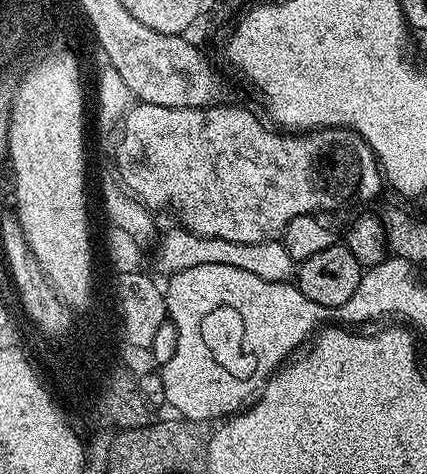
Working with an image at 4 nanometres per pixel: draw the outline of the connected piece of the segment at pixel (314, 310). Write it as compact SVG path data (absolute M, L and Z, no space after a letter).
M221 263L218 265L194 265L194 269L175 272L169 279L172 280L169 281L168 287L166 283L163 288L164 305L167 318L171 319L173 325L178 329L178 349L174 349L174 357L170 357L170 361L163 363L158 373L162 377L164 386L163 402L168 402L176 410L175 414L182 419L218 419L237 414L263 388L269 376L280 370L285 360L293 354L291 351L295 347L303 348L305 346L304 338L307 335L315 336L321 330L322 325L329 322L329 320L327 321L328 315L330 315L329 308L318 305L318 301L310 301L301 293L299 286L293 285L291 282L262 281L262 277L254 277L254 273L246 273L246 269L234 269L234 265L222 265Z

